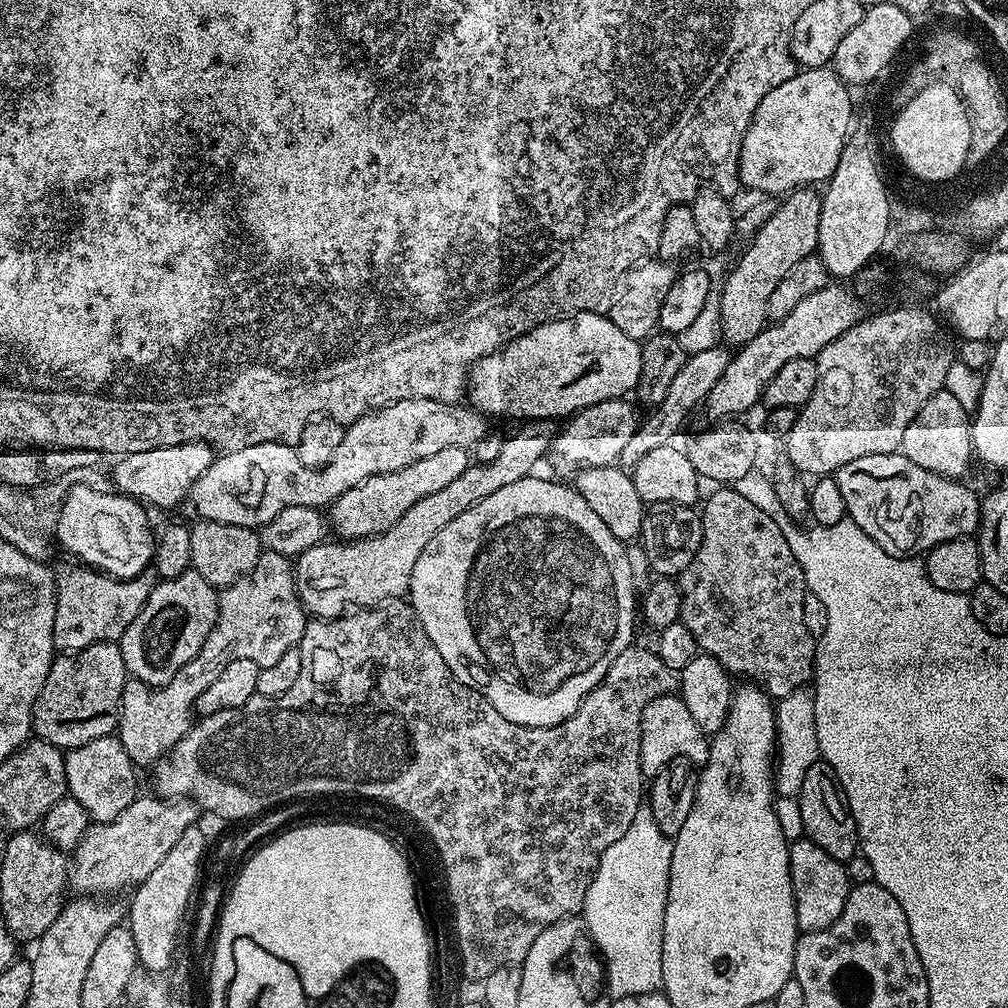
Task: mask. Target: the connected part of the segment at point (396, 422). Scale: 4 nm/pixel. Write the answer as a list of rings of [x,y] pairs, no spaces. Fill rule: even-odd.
[[[430,398],[399,400],[393,404],[386,404],[375,412],[368,412],[347,425],[342,442],[338,446],[338,454],[334,454],[334,458],[325,468],[302,466],[295,447],[280,442],[262,442],[258,446],[246,446],[236,452],[225,451],[217,455],[211,466],[192,483],[186,508],[193,512],[193,517],[202,520],[226,522],[230,526],[246,526],[259,530],[274,518],[278,518],[278,514],[282,514],[282,510],[289,506],[310,506],[324,510],[339,496],[346,494],[346,490],[354,490],[354,486],[366,482],[372,476],[397,472],[414,462],[422,462],[422,458],[438,454],[438,450],[447,450],[450,446],[471,449],[489,435],[490,428],[487,423],[489,424],[489,421],[483,412],[460,402],[447,404]]]

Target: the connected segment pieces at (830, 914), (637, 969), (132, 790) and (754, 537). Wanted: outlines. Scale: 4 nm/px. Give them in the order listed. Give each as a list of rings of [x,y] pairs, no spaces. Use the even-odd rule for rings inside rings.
[[[807,838],[799,839],[793,839],[788,845],[796,927],[801,933],[821,932],[838,922],[838,914],[846,906],[850,887],[848,870],[841,861],[830,858],[822,846]]]
[[[641,806],[638,814],[634,814],[634,822],[630,822],[630,830],[626,830],[626,834],[622,834],[622,838],[618,838],[614,846],[604,851],[596,867],[596,873],[592,875],[592,881],[586,890],[582,919],[584,925],[588,927],[592,943],[600,953],[606,977],[606,992],[609,997],[633,996],[663,989],[662,938],[671,857],[672,840],[666,834],[662,834],[662,830],[658,830],[652,811],[646,806]]]
[[[119,735],[94,738],[94,742],[86,742],[86,746],[69,748],[64,761],[68,795],[82,802],[89,821],[98,824],[114,822],[126,810],[126,806],[130,806],[130,802],[136,800],[138,768],[133,764],[130,754],[126,754],[126,746],[122,746]]]
[[[732,486],[717,487],[712,497],[702,504],[702,519],[704,521],[704,541],[694,554],[694,562],[686,566],[678,577],[680,593],[682,594],[682,610],[680,611],[680,620],[694,634],[697,649],[701,653],[717,656],[722,662],[724,669],[733,677],[745,676],[745,681],[751,682],[757,688],[763,688],[773,701],[786,698],[786,694],[794,694],[794,690],[805,687],[813,679],[816,670],[816,649],[818,647],[817,637],[806,630],[806,622],[802,619],[802,602],[806,595],[806,585],[804,582],[804,571],[800,562],[795,558],[793,551],[789,547],[789,542],[783,537],[785,529],[778,525],[769,514],[763,513],[754,506],[749,499],[742,498],[740,493],[736,492]]]

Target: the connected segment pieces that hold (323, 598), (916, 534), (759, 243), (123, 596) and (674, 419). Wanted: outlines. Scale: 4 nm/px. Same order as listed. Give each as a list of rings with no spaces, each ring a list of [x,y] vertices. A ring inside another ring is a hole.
[[[534,420],[521,428],[524,428],[521,432],[505,439],[502,451],[498,453],[498,458],[494,458],[494,462],[469,463],[467,470],[454,478],[454,482],[414,502],[414,506],[410,506],[410,510],[406,510],[406,514],[402,514],[402,518],[398,518],[390,530],[361,540],[310,546],[310,550],[295,557],[296,592],[304,603],[305,613],[321,620],[334,620],[345,615],[349,606],[356,610],[373,608],[375,604],[386,604],[403,597],[410,586],[414,565],[418,563],[422,550],[430,546],[430,538],[434,538],[442,526],[454,522],[458,514],[470,510],[470,506],[482,498],[490,498],[490,494],[502,490],[502,486],[510,486],[510,482],[518,482],[533,475],[535,468],[532,467],[543,456],[545,459],[549,455],[554,435],[553,421]]]
[[[899,451],[866,454],[865,457],[847,462],[834,473],[834,479],[838,490],[842,490],[842,498],[846,498],[847,519],[854,521],[891,556],[926,554],[936,544],[971,537],[979,529],[982,503],[979,495],[976,497],[959,479],[939,476],[930,470],[922,470],[922,466],[914,466],[914,462],[910,462],[910,458]]]
[[[815,187],[797,188],[789,192],[777,203],[772,217],[755,229],[748,249],[740,256],[740,261],[732,268],[732,273],[724,280],[724,290],[720,297],[720,334],[728,346],[743,346],[752,341],[769,323],[768,307],[774,286],[802,262],[802,258],[816,252],[818,242],[818,222],[820,221],[821,193]]]
[[[80,562],[55,569],[56,613],[54,614],[54,646],[57,653],[81,652],[86,646],[119,641],[120,635],[138,618],[146,598],[156,589],[158,577],[149,566],[136,577],[116,579]]]
[[[724,346],[702,350],[702,354],[689,356],[688,361],[682,366],[682,370],[678,370],[678,374],[670,386],[670,391],[666,393],[666,398],[662,398],[662,402],[649,411],[652,413],[645,420],[643,417],[639,421],[633,436],[628,439],[626,447],[622,450],[618,461],[619,467],[625,470],[636,468],[638,462],[642,462],[642,458],[646,458],[646,454],[650,454],[650,450],[669,443],[673,439],[672,435],[683,426],[688,411],[698,407],[699,404],[701,407],[707,401],[710,390],[714,390],[714,382],[718,382],[722,370],[726,370],[729,359],[729,349]]]

